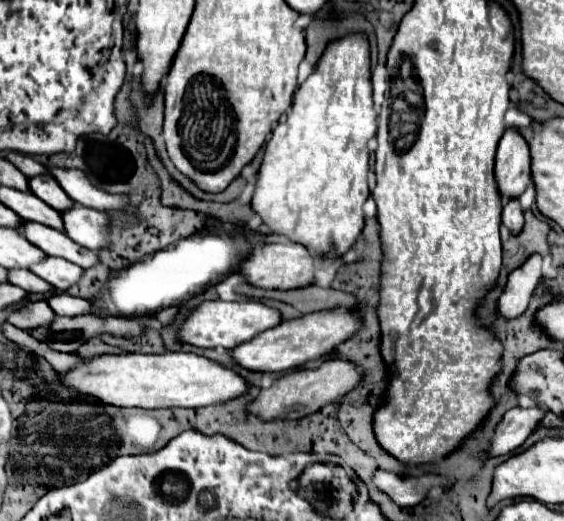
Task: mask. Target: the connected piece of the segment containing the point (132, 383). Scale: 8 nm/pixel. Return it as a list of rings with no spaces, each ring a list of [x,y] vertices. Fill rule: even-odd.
[[[187,352],[165,354],[103,354],[87,360],[63,376],[63,382],[81,394],[89,394],[105,404],[125,408],[199,408],[225,404],[251,392],[251,384],[235,370],[209,358]]]

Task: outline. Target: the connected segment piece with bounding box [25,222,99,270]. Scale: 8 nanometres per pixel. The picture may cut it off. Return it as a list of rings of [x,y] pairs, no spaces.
[[[27,222],[25,224],[25,238],[39,246],[47,256],[59,256],[65,258],[81,268],[93,268],[99,262],[97,252],[85,250],[77,242],[73,242],[67,234],[57,232],[53,228],[47,228],[39,222]]]

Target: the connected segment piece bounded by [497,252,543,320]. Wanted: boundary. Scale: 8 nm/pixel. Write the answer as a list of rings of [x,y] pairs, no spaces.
[[[535,252],[509,274],[507,284],[497,300],[499,316],[503,316],[505,320],[519,318],[527,310],[529,298],[541,278],[541,266],[543,266],[543,256]]]

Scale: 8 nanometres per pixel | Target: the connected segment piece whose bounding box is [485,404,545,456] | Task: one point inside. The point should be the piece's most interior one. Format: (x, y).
(517, 424)

